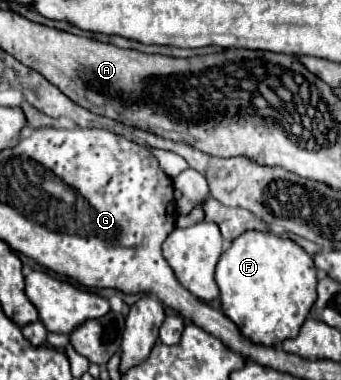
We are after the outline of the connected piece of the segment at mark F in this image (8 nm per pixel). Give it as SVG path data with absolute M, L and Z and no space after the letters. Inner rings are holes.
M247 230L231 242L215 266L221 308L255 344L277 346L299 334L317 296L315 272L313 258L297 242L271 232Z

